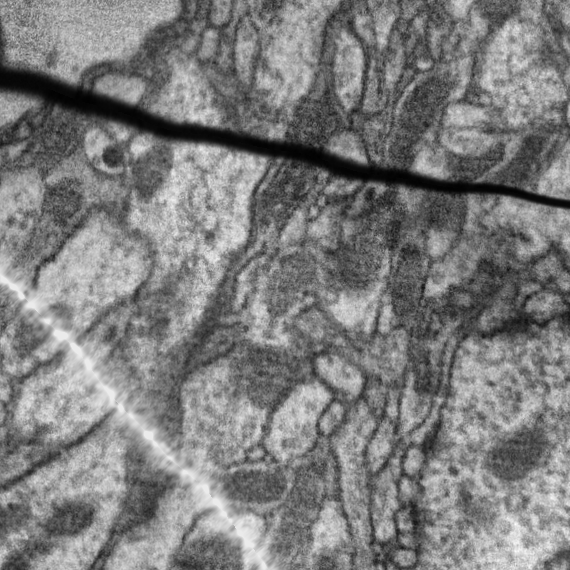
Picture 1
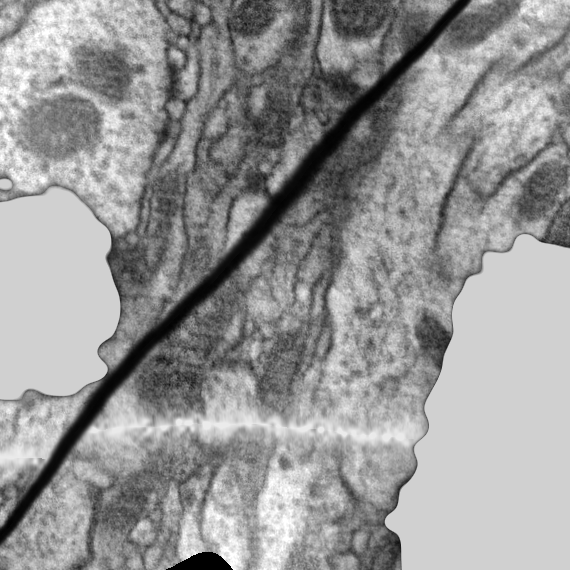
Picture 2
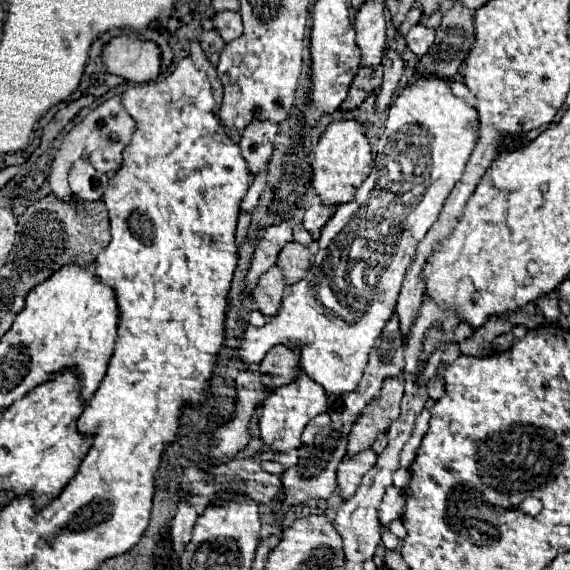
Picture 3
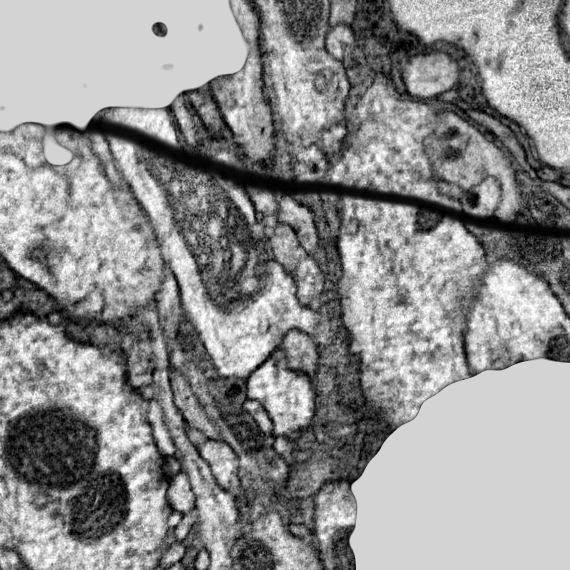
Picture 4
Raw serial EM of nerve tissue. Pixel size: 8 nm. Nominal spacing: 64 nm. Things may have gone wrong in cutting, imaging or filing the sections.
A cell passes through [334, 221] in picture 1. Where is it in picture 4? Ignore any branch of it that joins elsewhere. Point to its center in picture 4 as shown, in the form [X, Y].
[287, 251]

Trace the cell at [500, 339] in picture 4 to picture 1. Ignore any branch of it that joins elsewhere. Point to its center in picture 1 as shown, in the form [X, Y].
[99, 267]

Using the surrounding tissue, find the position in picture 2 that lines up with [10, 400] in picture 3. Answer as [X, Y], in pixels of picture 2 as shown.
[550, 148]

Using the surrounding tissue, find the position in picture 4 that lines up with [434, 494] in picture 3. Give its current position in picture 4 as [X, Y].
[137, 484]

